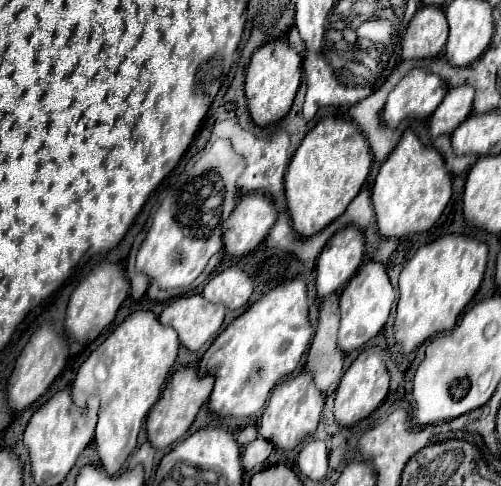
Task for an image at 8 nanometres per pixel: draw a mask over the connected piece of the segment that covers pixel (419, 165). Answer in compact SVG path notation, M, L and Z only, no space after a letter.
M408 129L392 155L382 163L372 187L372 205L376 211L376 225L384 237L404 237L410 233L428 231L446 209L452 197L452 179L442 155L424 147Z

